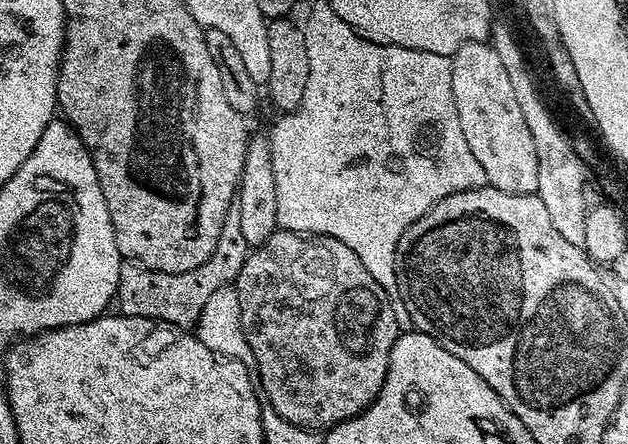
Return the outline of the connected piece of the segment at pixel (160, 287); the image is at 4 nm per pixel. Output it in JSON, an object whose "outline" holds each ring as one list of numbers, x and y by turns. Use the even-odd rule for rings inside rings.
{"outline":[[235,205,228,209,228,217,212,257,208,257,200,269,188,269,188,273,160,273,156,269,141,267,139,263,123,262,116,296,117,310,132,317,154,319,159,325,169,325,175,329,193,328,208,297,222,291,225,283,233,284,237,280,240,269,244,269,247,254,244,233,240,230,240,209]]}

